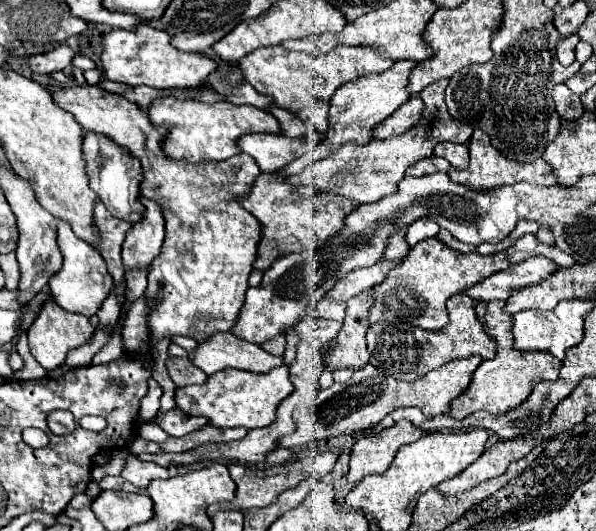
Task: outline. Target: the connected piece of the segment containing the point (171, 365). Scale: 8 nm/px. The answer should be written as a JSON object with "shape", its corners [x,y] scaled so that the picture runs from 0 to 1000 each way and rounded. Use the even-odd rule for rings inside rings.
{"shape":[[[282,674],[282,701],[295,727],[315,727],[315,723],[339,723],[346,719],[346,704],[329,693],[315,674]]]}

